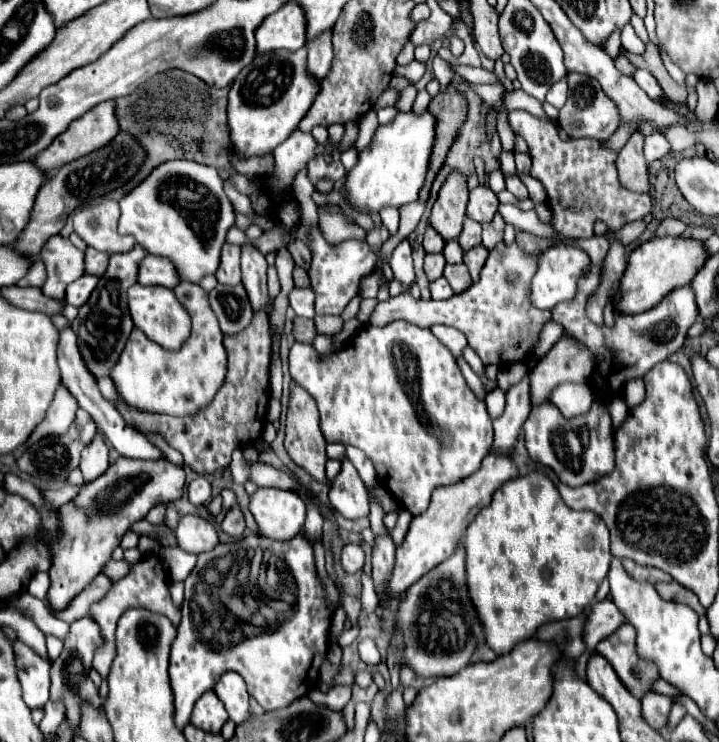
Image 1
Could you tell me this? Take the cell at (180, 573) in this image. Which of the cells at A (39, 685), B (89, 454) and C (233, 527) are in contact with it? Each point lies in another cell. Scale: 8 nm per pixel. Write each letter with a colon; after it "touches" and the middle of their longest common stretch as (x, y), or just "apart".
A: apart
B: apart
C: apart

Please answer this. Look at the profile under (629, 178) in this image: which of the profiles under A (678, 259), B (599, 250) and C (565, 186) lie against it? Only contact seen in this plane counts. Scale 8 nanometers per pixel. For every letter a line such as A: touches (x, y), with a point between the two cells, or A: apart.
A: apart
B: apart
C: touches (623, 184)

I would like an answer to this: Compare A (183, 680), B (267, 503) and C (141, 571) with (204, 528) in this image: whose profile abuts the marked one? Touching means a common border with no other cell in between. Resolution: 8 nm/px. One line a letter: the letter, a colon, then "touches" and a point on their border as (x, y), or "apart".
A: touches (209, 550)
B: apart
C: apart

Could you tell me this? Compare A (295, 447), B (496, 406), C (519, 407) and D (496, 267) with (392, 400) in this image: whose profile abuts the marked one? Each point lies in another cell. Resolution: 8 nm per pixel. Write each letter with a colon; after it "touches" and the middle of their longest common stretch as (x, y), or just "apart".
A: touches (317, 409)
B: touches (487, 409)
C: touches (493, 433)
D: touches (395, 320)

